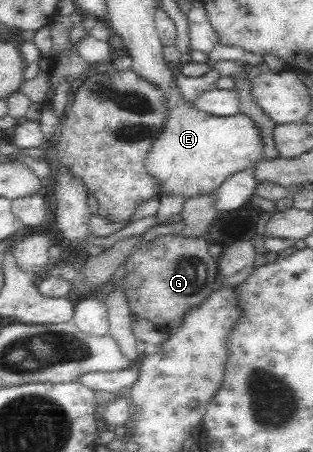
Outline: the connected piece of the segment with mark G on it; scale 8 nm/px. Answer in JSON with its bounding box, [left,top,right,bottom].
[121,234,218,333]

